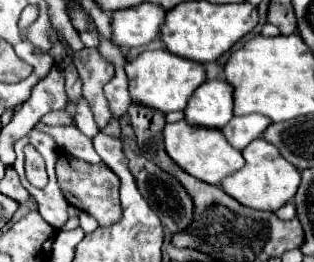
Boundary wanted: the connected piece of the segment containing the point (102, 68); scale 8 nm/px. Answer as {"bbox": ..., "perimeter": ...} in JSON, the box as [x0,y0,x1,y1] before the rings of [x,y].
{"bbox":[73,49,115,129],"perimeter":[[[79,49],[73,53],[73,65],[77,71],[81,71],[83,81],[83,97],[89,103],[89,109],[93,111],[93,117],[103,129],[111,119],[113,113],[109,111],[109,103],[105,99],[103,87],[113,79],[115,69],[109,61],[105,61],[97,49]]]}

